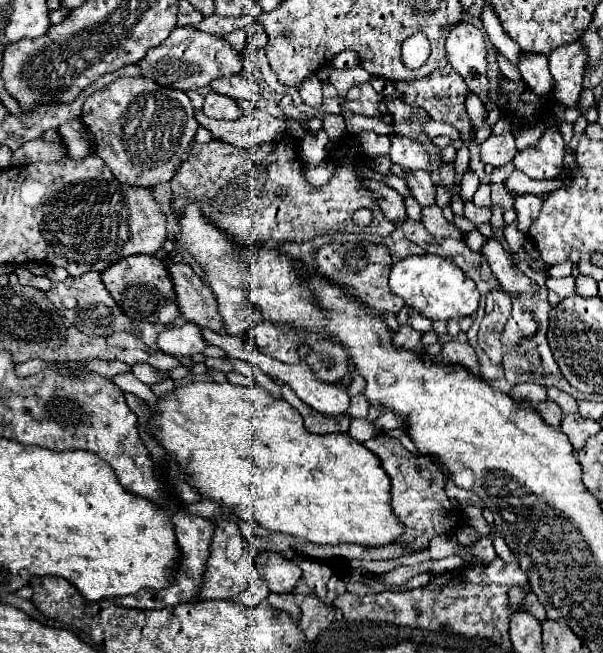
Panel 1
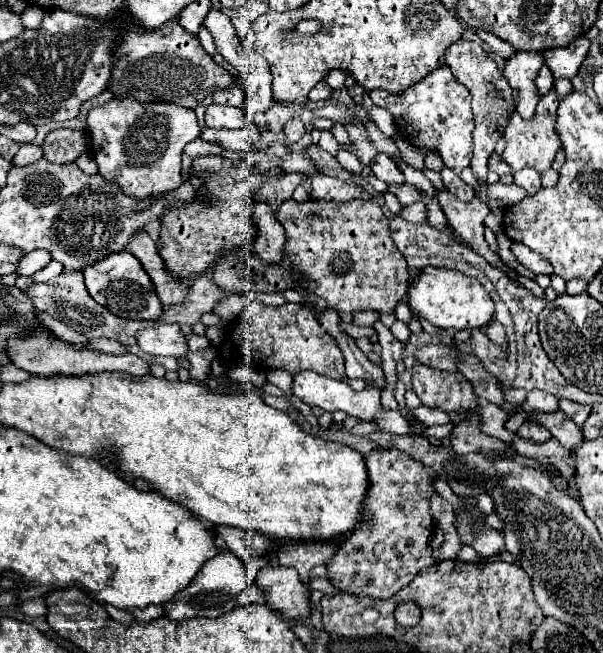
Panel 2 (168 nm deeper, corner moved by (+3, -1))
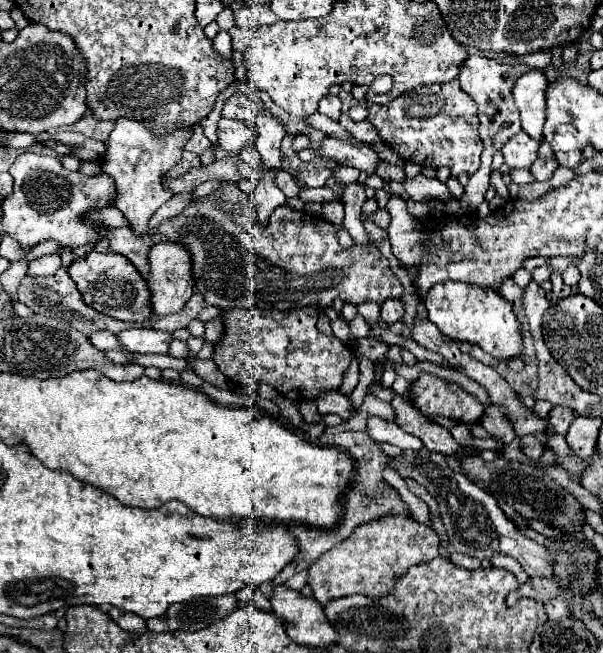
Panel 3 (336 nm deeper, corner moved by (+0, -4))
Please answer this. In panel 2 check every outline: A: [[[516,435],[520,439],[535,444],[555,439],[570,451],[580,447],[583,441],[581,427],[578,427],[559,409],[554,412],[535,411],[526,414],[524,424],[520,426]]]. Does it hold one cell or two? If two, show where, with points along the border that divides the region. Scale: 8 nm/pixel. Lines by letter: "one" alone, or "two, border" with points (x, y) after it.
A: two, border (525, 421), (536, 422), (553, 438)

